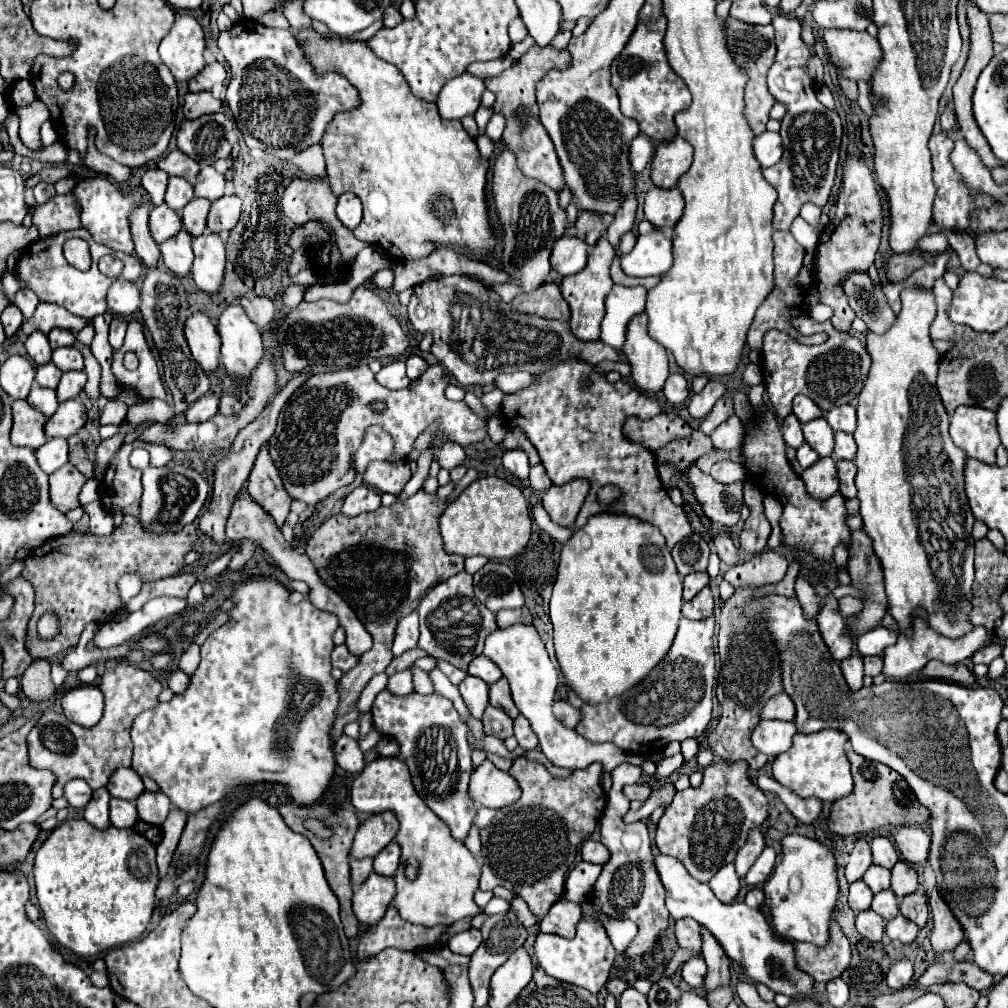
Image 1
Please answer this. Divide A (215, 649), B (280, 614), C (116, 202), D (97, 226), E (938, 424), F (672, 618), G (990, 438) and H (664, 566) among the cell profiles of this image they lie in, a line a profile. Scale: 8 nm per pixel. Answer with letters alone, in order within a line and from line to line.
A B
C D
E
F H
G

